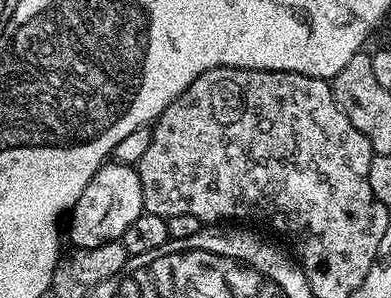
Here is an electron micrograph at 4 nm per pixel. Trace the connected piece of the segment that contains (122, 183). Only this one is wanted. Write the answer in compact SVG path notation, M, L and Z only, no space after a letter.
M106 162L91 178L91 182L87 182L83 194L79 194L75 206L68 213L68 243L74 248L94 248L120 240L123 230L127 230L127 226L131 226L131 222L135 222L135 218L139 218L144 211L143 186L139 182L136 167Z

